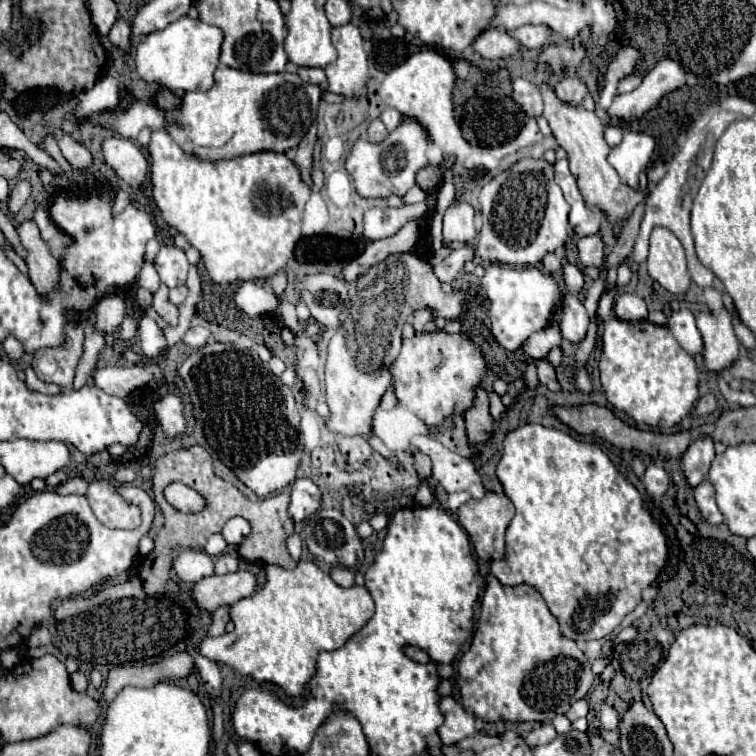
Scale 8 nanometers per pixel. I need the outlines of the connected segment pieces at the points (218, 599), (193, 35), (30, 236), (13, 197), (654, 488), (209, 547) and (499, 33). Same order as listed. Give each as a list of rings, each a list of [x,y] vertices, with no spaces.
[[[234,572],[224,576],[208,576],[194,584],[194,606],[212,614],[220,606],[238,602],[256,590],[256,578],[250,572]]]
[[[180,18],[156,34],[148,34],[136,48],[136,72],[146,82],[158,82],[178,96],[190,90],[210,90],[220,58],[222,30],[194,18]]]
[[[30,220],[18,228],[20,240],[28,250],[28,274],[42,298],[46,298],[60,284],[60,262],[48,252],[48,246],[40,238],[38,226]]]
[[[18,180],[10,192],[10,198],[8,198],[8,214],[14,216],[22,210],[22,206],[26,204],[30,196],[30,184],[26,180]]]
[[[650,464],[646,468],[646,474],[644,474],[642,482],[644,482],[646,492],[654,500],[660,500],[666,494],[666,490],[668,490],[668,474],[664,472],[662,466],[656,466],[656,464]]]
[[[212,534],[204,546],[204,550],[210,554],[210,556],[220,556],[224,550],[226,550],[226,540],[222,538],[222,534]]]
[[[502,28],[484,30],[484,34],[480,34],[472,46],[480,56],[484,56],[488,60],[514,56],[520,48],[520,44],[514,38],[510,38]]]

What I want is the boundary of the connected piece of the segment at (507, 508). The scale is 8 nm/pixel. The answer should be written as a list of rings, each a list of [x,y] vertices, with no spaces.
[[[488,492],[480,500],[470,500],[458,510],[458,522],[468,532],[476,556],[484,562],[500,560],[504,556],[504,532],[512,518],[514,518],[514,506],[510,498],[504,494],[496,494],[496,492]]]

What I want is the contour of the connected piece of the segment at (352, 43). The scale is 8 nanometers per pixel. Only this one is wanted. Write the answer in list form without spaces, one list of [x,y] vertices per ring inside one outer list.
[[[352,22],[338,26],[332,30],[332,44],[338,50],[338,58],[324,68],[328,78],[326,90],[344,98],[368,96],[369,55],[360,30]]]

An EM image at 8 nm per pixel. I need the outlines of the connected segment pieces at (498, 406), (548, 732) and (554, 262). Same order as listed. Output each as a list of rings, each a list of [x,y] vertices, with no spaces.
[[[490,392],[490,412],[492,412],[492,418],[496,422],[500,422],[504,412],[506,412],[506,406],[502,404],[502,400],[500,400],[500,396],[496,392]]]
[[[544,724],[544,726],[540,726],[540,728],[532,730],[532,732],[528,732],[528,736],[526,736],[526,744],[528,744],[530,748],[536,748],[536,746],[542,746],[542,744],[552,742],[554,738],[556,738],[556,730],[554,730],[554,726],[552,726],[552,724]]]
[[[546,254],[544,260],[540,262],[540,268],[542,268],[542,272],[546,272],[546,274],[558,274],[560,268],[562,268],[560,256],[558,256],[558,254]]]

